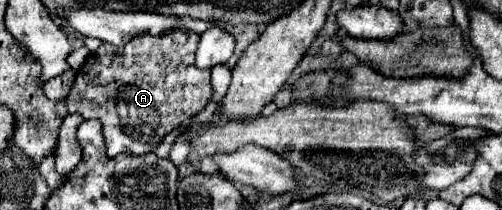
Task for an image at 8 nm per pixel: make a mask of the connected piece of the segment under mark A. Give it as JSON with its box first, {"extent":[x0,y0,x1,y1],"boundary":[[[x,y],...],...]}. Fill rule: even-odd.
{"extent":[67,27,213,157],"boundary":[[[181,27],[165,31],[161,35],[143,33],[139,37],[133,37],[133,41],[129,41],[125,47],[103,43],[85,59],[75,77],[75,83],[67,97],[69,113],[77,111],[85,119],[99,119],[103,123],[103,137],[109,157],[131,151],[153,151],[167,133],[177,129],[183,121],[201,113],[213,97],[211,69],[199,69],[195,65],[195,49],[197,33]]]}

